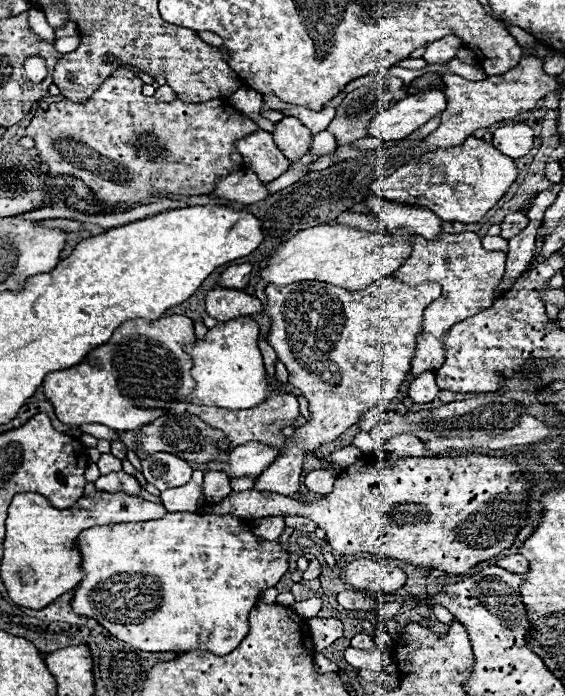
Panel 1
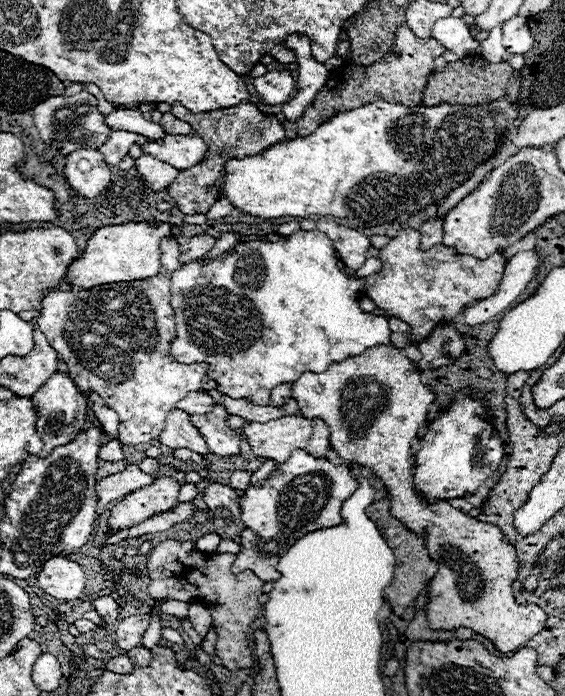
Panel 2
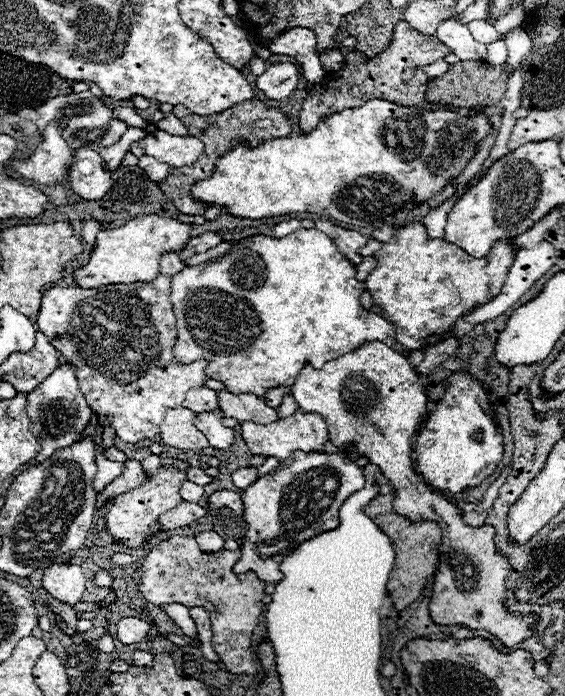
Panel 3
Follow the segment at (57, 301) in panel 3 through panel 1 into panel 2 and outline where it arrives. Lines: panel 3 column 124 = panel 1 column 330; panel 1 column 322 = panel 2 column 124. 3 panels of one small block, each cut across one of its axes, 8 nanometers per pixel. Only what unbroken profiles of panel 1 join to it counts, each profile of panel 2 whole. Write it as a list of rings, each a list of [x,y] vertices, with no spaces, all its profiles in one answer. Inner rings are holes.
[[[176,240],[162,242],[160,272],[150,280],[132,280],[118,284],[102,284],[90,290],[50,290],[42,298],[38,328],[46,334],[50,346],[58,350],[58,358],[68,366],[70,376],[84,396],[96,392],[108,408],[118,414],[118,440],[128,446],[144,444],[158,438],[162,432],[166,414],[176,408],[176,402],[186,398],[188,392],[202,390],[202,378],[206,376],[206,362],[180,364],[170,354],[170,344],[176,338],[174,312],[170,306],[170,276],[182,264],[178,260],[180,244]]]

